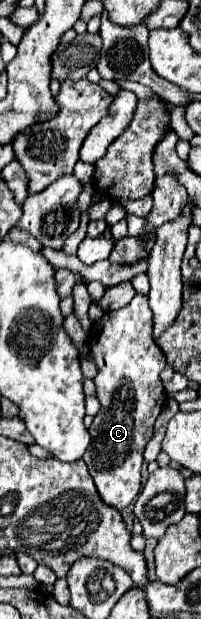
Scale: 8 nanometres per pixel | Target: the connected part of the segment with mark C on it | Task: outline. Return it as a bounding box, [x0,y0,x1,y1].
[83,294,167,510]

